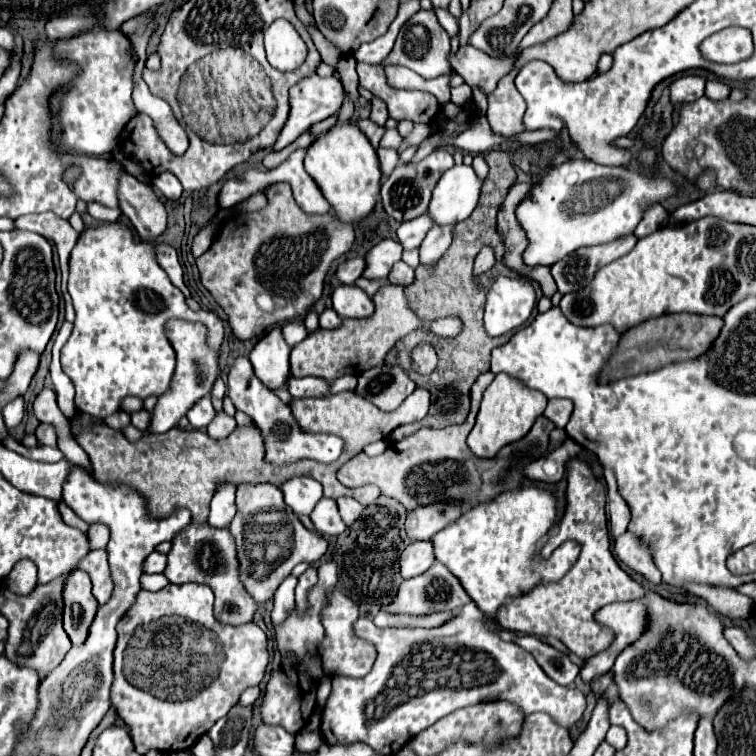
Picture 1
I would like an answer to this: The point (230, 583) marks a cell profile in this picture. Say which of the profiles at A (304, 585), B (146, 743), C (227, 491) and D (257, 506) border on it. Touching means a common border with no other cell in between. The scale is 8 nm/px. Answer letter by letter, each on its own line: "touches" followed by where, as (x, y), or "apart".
A: apart
B: touches (212, 603)
C: touches (215, 526)
D: touches (238, 568)

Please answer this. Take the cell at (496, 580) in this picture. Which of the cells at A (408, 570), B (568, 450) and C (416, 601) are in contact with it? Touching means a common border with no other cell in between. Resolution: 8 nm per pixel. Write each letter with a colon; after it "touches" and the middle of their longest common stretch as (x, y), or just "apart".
A: touches (433, 549)
B: touches (534, 483)
C: touches (455, 577)

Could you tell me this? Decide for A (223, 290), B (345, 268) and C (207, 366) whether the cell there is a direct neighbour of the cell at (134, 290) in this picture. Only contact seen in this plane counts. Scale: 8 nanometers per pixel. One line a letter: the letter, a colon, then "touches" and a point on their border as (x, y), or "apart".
A: apart
B: apart
C: touches (173, 348)

